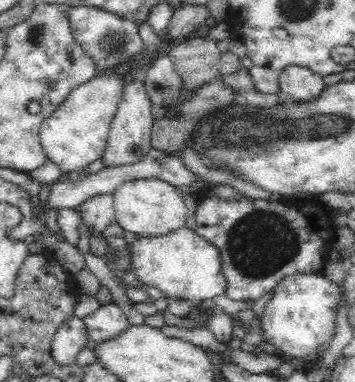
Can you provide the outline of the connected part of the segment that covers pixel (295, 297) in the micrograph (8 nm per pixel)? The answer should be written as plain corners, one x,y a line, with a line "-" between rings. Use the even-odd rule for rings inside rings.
322,272
295,273
283,277
273,287
273,297
263,310
264,341
277,348
282,358
308,358
326,351
335,336
339,287

